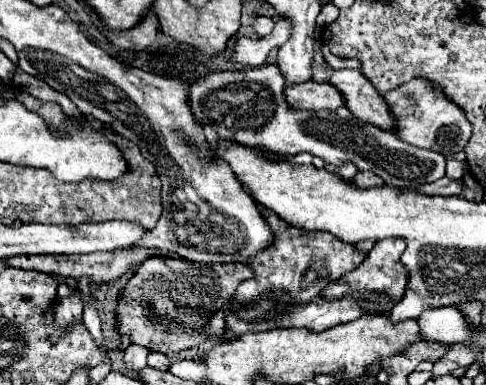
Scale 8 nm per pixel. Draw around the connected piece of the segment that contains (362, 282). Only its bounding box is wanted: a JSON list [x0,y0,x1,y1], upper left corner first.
[322,237,408,303]

